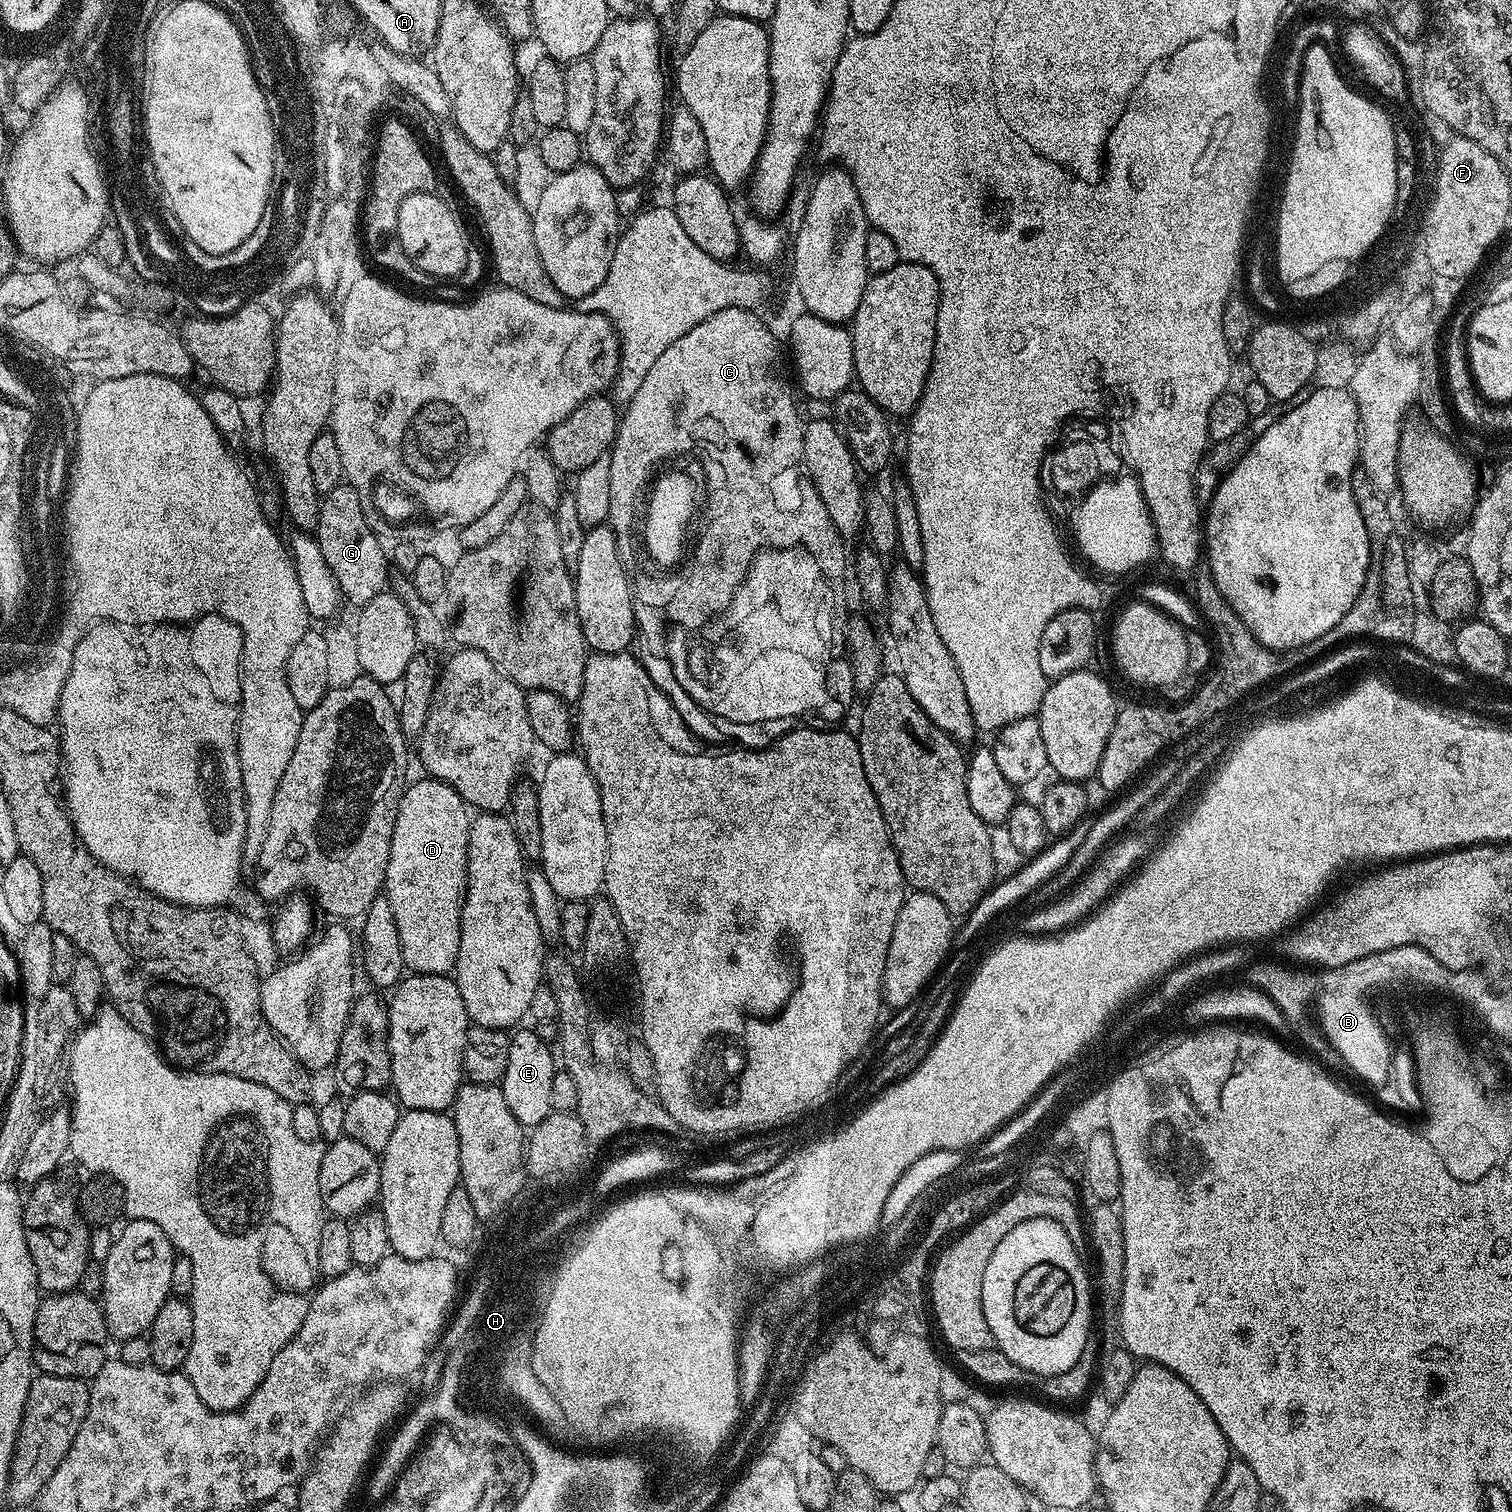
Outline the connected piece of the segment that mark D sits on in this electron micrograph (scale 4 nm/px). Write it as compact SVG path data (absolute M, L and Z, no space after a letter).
M423 779L416 780L413 784L411 781L400 799L394 834L390 842L390 862L386 866L382 892L390 902L394 923L398 926L398 939L402 942L405 969L421 976L442 976L455 969L458 958L464 892L468 889L470 808L446 782Z

